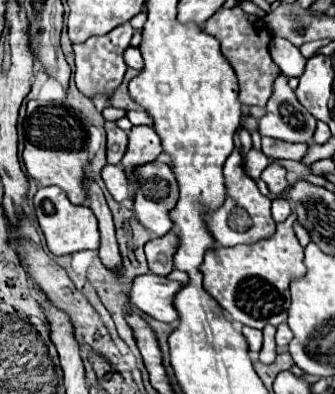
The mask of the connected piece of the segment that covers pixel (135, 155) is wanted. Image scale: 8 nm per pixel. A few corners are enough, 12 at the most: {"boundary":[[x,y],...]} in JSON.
{"boundary":[[132,127],[122,159],[126,175],[162,153],[160,137],[150,127]]}

